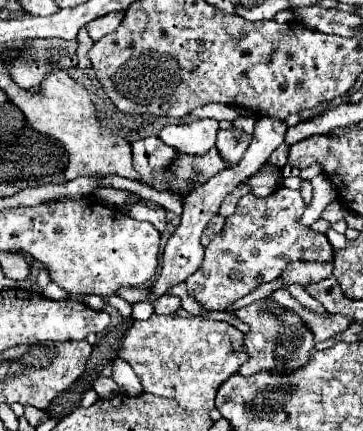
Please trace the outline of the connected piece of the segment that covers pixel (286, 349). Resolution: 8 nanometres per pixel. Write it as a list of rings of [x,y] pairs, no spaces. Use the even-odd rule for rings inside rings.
[[[256,301],[248,305],[248,311],[252,313],[252,321],[244,321],[250,325],[250,333],[244,335],[244,345],[248,349],[248,363],[242,365],[238,371],[240,375],[254,375],[258,371],[274,371],[274,373],[288,373],[294,371],[310,361],[308,353],[314,347],[314,341],[310,341],[310,333],[294,321],[294,317],[278,317],[278,313],[270,313],[270,309],[262,309],[262,301]]]

